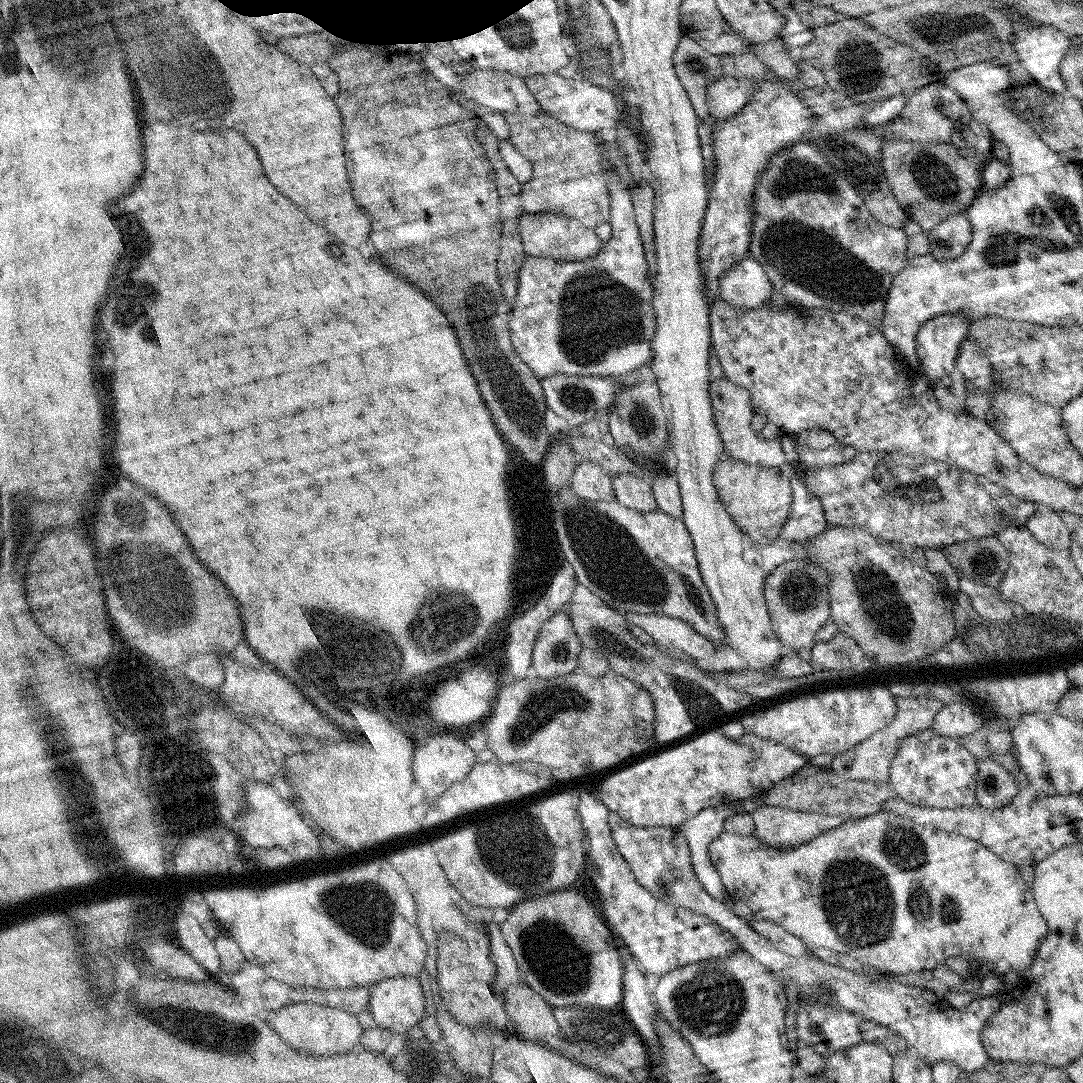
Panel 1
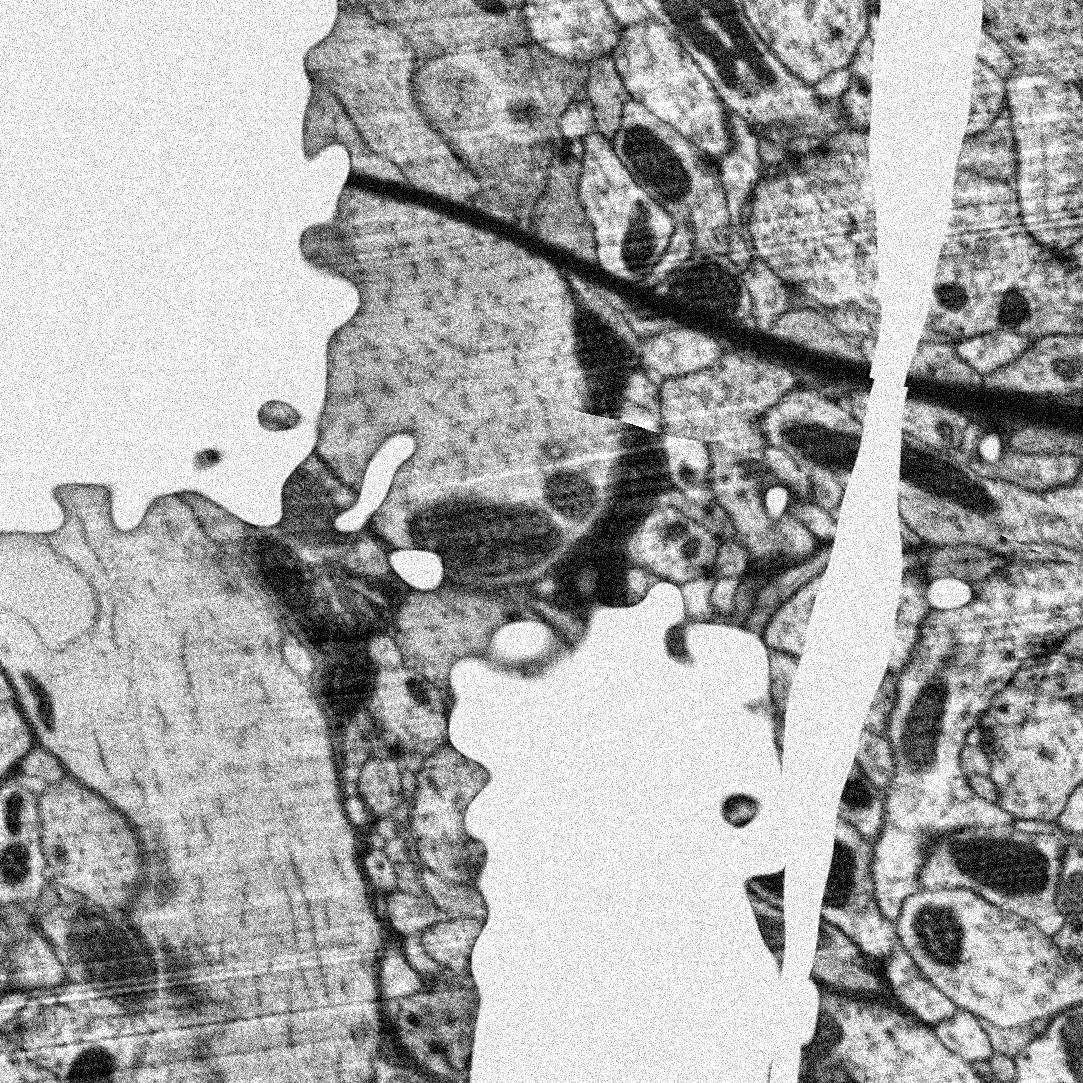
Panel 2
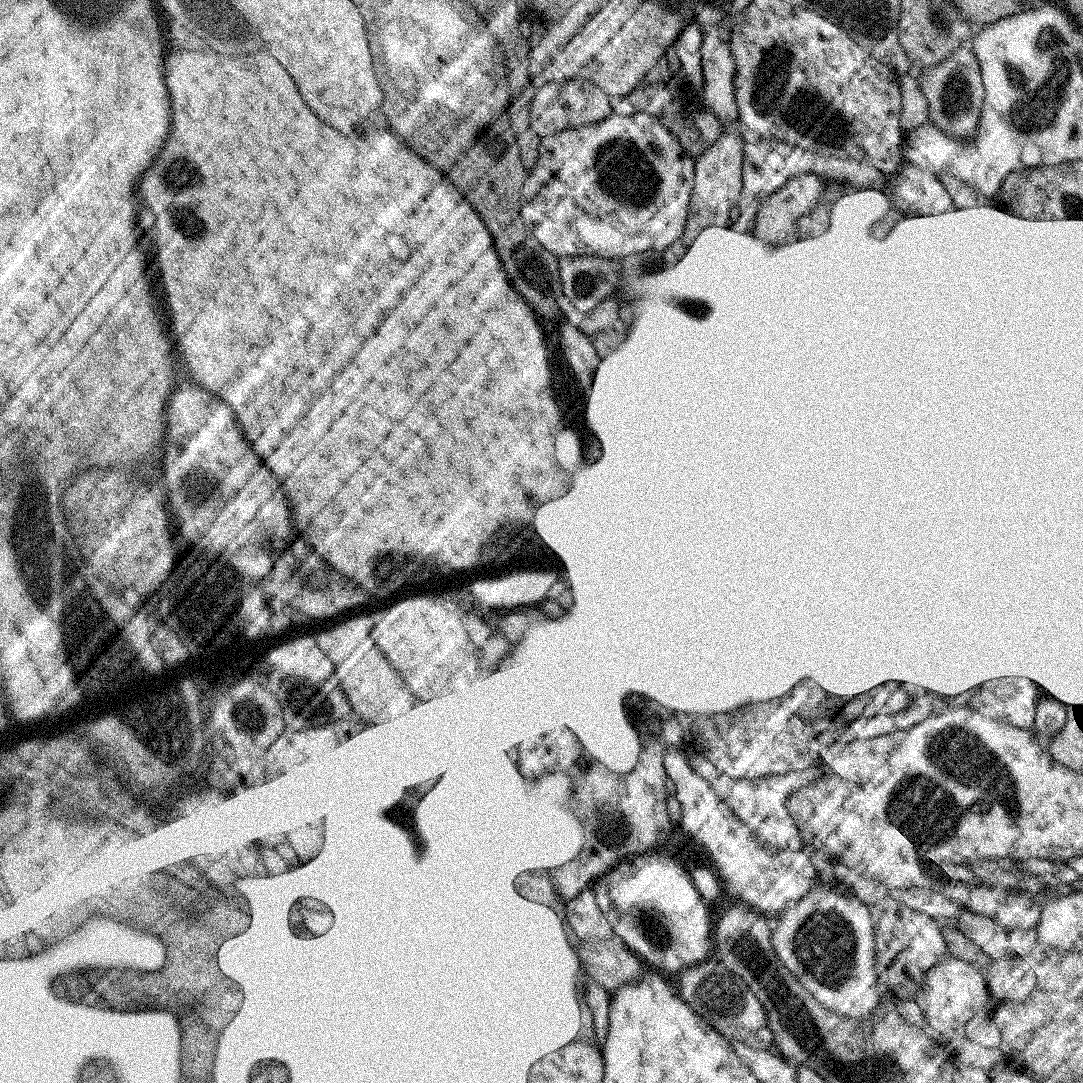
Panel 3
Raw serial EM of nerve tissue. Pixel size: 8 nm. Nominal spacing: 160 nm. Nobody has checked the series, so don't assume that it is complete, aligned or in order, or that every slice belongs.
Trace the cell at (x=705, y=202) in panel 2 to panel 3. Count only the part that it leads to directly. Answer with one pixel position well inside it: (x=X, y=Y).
(x=567, y=104)

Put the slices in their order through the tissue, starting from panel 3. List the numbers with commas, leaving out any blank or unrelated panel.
3, 1, 2

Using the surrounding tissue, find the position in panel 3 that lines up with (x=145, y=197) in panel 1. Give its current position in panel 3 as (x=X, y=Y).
(x=190, y=118)

